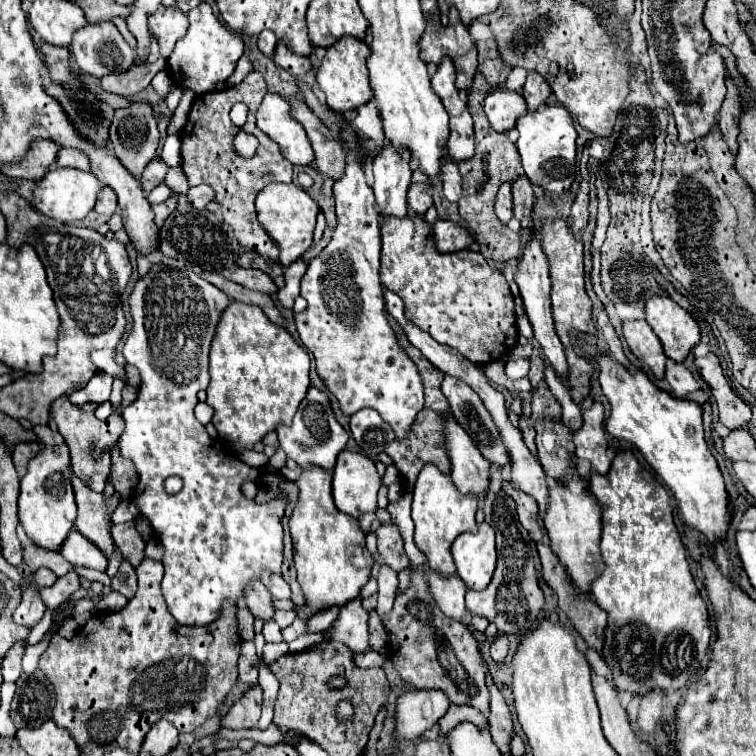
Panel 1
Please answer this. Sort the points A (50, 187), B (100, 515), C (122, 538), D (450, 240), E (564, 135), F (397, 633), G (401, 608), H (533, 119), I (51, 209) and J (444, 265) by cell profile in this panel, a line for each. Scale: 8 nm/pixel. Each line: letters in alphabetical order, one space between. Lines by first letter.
A I
B
C
D
E H
F G
J

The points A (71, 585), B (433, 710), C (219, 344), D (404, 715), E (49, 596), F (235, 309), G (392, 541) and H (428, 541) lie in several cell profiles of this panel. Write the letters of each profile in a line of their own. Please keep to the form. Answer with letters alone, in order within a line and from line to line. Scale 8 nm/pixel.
A E
B D
C F
G
H

